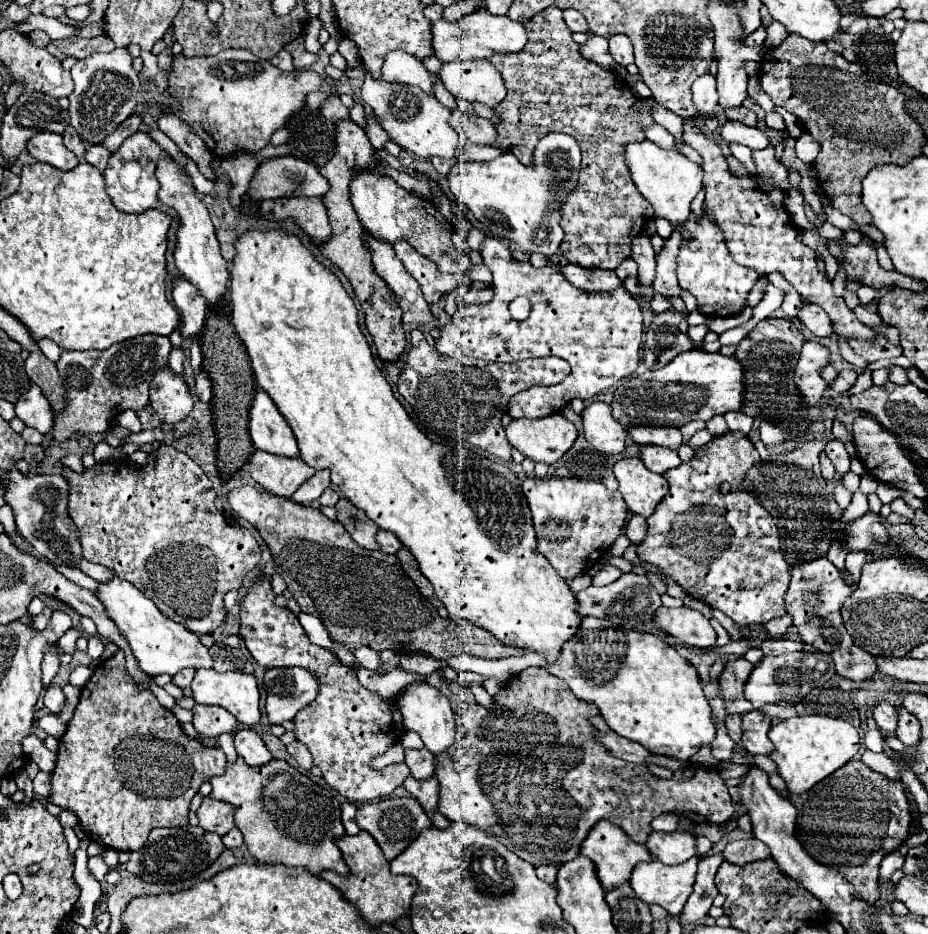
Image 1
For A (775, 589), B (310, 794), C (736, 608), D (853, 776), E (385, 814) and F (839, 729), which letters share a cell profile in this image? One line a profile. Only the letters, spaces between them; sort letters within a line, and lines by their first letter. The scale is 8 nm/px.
A C
B
D
E
F

